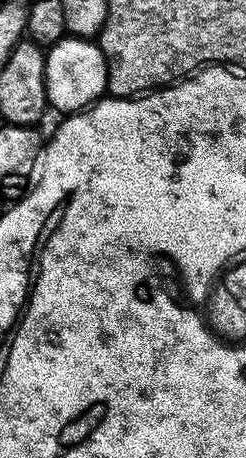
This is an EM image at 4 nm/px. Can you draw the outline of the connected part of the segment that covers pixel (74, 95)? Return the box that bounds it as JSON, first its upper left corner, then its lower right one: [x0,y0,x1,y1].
[45,36,107,115]

